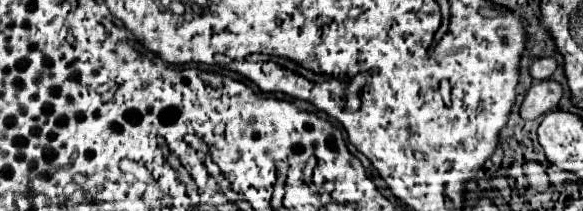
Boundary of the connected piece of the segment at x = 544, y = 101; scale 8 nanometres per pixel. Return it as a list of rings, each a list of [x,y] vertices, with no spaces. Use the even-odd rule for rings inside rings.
[[[543,80],[543,82],[531,86],[519,112],[525,120],[535,120],[535,118],[547,114],[549,110],[553,110],[559,104],[561,96],[563,96],[563,86],[559,82]]]

